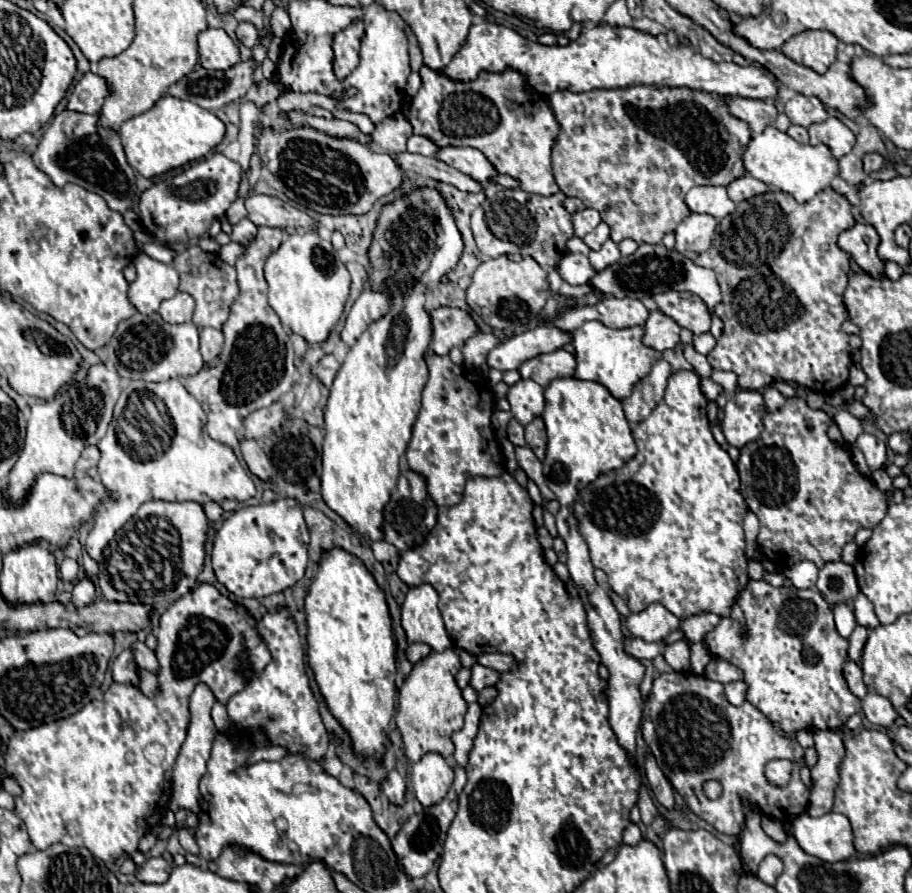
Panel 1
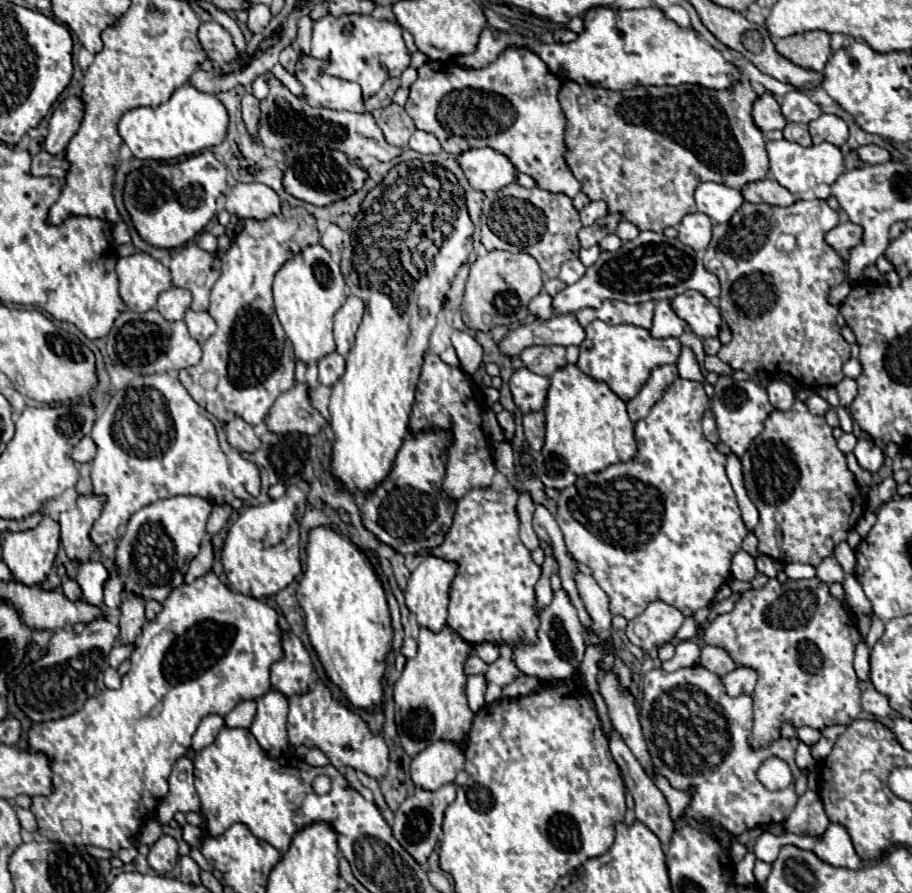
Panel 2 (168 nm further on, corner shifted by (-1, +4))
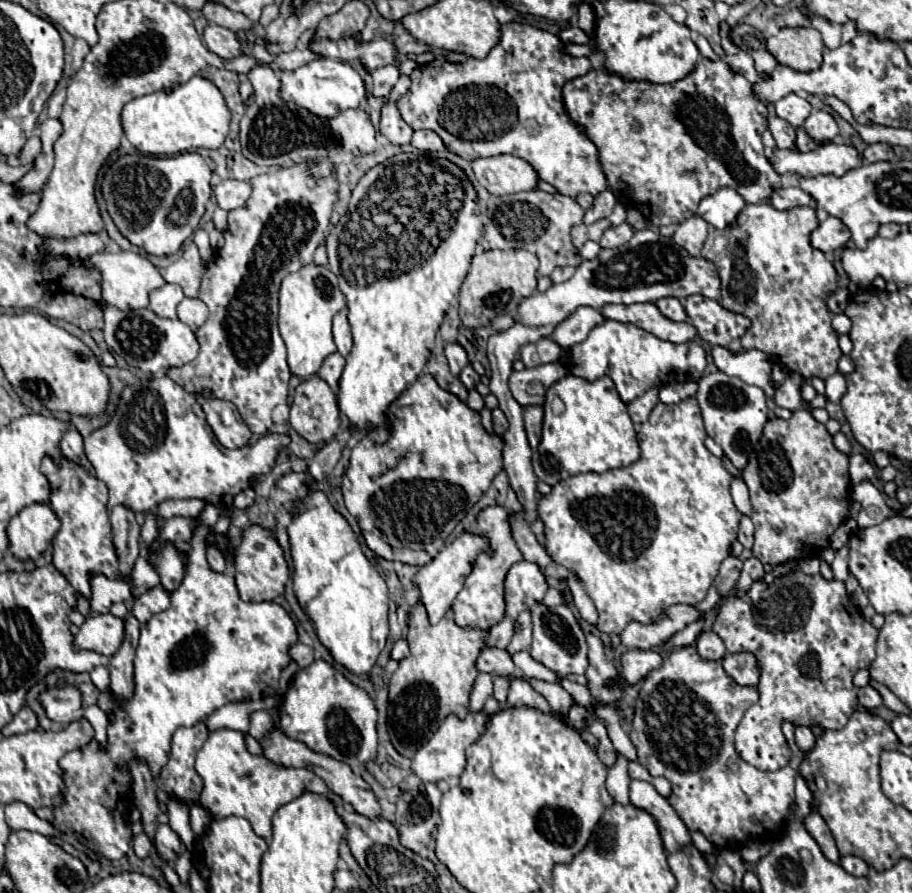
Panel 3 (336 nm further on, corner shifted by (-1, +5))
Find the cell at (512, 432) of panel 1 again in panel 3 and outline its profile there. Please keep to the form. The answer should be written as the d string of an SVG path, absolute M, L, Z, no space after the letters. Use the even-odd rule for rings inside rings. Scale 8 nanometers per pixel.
M493 409L493 431L501 437L507 431L507 427L509 427L509 423L507 423L503 411L501 409Z

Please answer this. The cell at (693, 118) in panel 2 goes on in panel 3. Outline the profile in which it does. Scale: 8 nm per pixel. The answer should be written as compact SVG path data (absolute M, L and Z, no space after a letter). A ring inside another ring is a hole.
M699 59L689 75L667 85L625 81L603 67L591 69L563 87L563 103L569 117L583 125L587 137L597 145L599 161L611 189L615 193L631 189L631 203L655 227L677 225L693 217L699 201L721 187L735 189L745 203L761 203L781 187L779 173L763 155L761 135L767 129L767 107L751 95L751 83L743 75L733 73L721 59Z

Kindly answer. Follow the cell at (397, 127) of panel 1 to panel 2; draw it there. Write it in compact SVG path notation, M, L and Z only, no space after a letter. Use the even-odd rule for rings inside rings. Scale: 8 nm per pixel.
M389 104L385 108L373 110L371 114L373 114L377 126L383 130L385 140L391 146L399 146L399 148L407 146L411 132L415 132L415 124L409 118L409 114L405 112L405 108L397 106L397 104Z

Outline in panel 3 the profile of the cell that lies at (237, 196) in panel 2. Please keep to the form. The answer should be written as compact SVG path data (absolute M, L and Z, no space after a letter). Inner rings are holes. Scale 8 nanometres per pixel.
M221 181L215 185L215 199L217 205L225 211L231 211L235 207L243 207L243 203L247 201L247 195L251 195L251 185L245 181Z

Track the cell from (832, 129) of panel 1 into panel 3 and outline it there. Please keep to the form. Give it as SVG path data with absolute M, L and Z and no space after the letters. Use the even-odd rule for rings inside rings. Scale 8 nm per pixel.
M813 111L805 123L803 123L807 135L819 143L825 143L825 141L835 141L839 137L839 127L835 123L835 119L825 113L825 111Z

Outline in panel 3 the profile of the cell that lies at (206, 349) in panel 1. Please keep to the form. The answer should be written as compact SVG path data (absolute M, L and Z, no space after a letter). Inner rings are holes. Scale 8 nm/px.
M185 297L177 307L177 317L191 327L191 331L197 331L205 319L207 319L207 305L201 299L189 299Z

